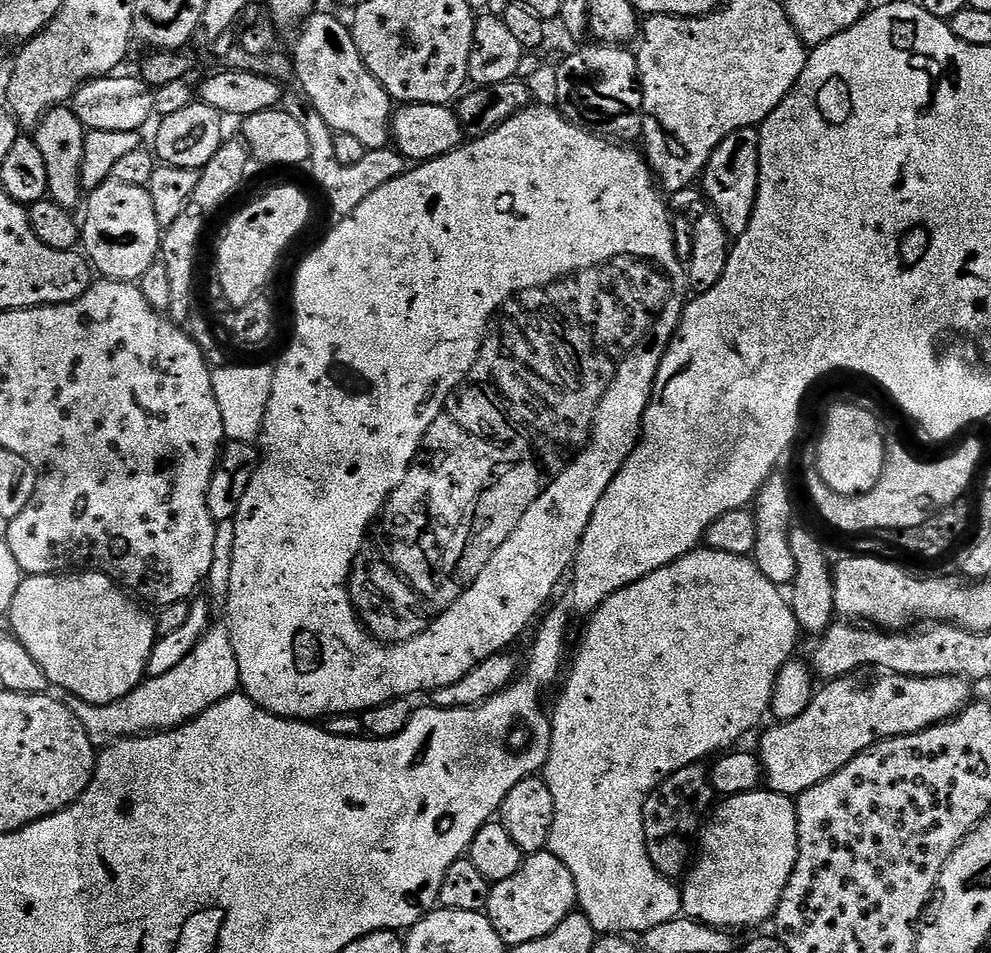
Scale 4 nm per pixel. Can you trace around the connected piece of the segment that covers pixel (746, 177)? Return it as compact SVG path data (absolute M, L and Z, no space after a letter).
M756 128L734 130L714 149L710 162L702 173L703 195L712 206L713 212L722 222L729 237L741 236L750 226L750 214L754 214L754 202L758 194L760 177L761 133Z

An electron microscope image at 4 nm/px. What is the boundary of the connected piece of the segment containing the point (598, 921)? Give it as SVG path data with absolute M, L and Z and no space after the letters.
M697 550L670 562L670 566L662 566L662 570L654 570L654 574L646 574L638 582L610 594L606 602L602 602L587 621L588 629L584 632L584 641L576 652L576 661L571 664L563 681L564 689L556 700L556 709L551 709L552 737L550 738L550 754L542 769L542 779L550 790L550 798L554 798L554 822L550 830L547 851L553 852L570 870L570 878L574 878L576 902L579 911L590 918L590 926L598 934L618 936L621 934L642 934L646 930L654 930L654 926L662 926L662 922L677 919L682 912L682 892L676 888L669 877L662 875L650 862L650 854L644 841L644 804L648 795L670 774L682 770L691 764L707 761L707 756L715 757L725 750L731 749L760 719L769 715L772 707L772 693L776 679L783 670L784 664L793 659L792 651L802 637L800 624L795 620L794 610L789 604L789 597L782 594L781 589L762 570L758 570L756 561L746 556L735 556L725 552Z

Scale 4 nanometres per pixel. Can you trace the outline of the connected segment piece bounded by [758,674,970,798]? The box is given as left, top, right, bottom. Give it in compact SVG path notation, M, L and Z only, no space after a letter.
M849 674L827 681L825 688L817 687L809 705L802 714L783 722L773 723L773 728L760 740L758 759L762 769L763 779L771 791L791 796L802 795L810 786L818 786L826 778L838 774L842 766L846 766L858 754L862 754L878 740L889 740L895 736L905 736L926 730L935 724L943 724L952 716L957 716L970 703L968 697L969 681L963 676L897 676L895 674L881 675L881 680L867 684L864 680L855 680L855 675Z

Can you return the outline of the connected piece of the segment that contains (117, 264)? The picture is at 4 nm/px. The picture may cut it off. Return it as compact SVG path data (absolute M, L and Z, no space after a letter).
M109 178L105 184L87 193L83 212L82 248L84 244L87 259L101 277L138 282L142 274L157 263L162 229L158 218L154 218L154 202L150 202L147 188L126 186L126 182Z

